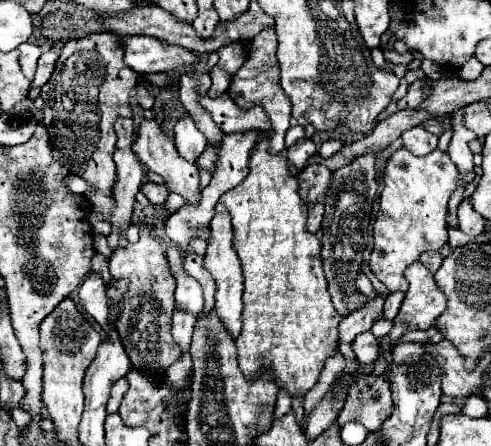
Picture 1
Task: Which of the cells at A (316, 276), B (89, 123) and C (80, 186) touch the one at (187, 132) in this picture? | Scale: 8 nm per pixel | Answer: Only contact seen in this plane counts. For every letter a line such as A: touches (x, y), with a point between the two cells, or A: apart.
A: apart
B: apart
C: apart

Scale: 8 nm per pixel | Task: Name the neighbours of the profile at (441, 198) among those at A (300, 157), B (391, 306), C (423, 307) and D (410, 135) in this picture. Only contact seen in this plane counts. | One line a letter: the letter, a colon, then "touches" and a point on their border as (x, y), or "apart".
A: apart
B: touches (398, 291)
C: touches (405, 275)
D: touches (419, 155)

